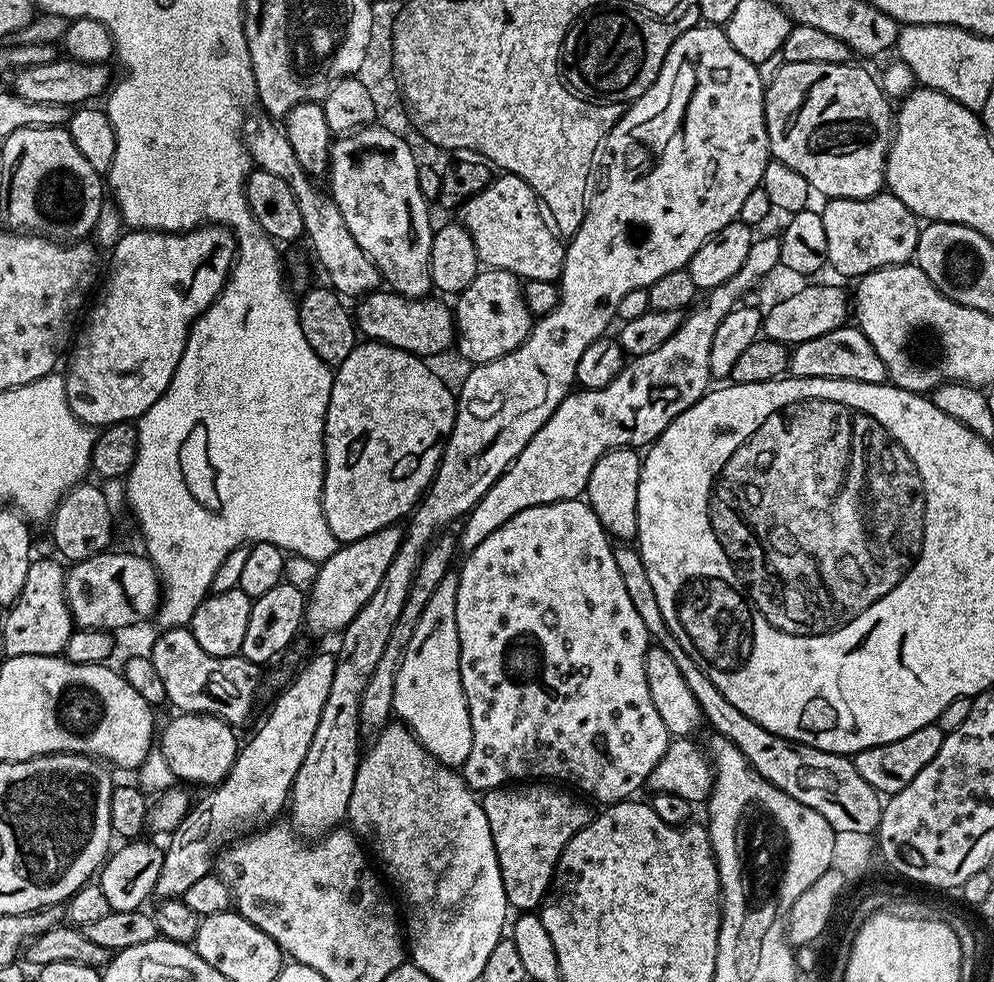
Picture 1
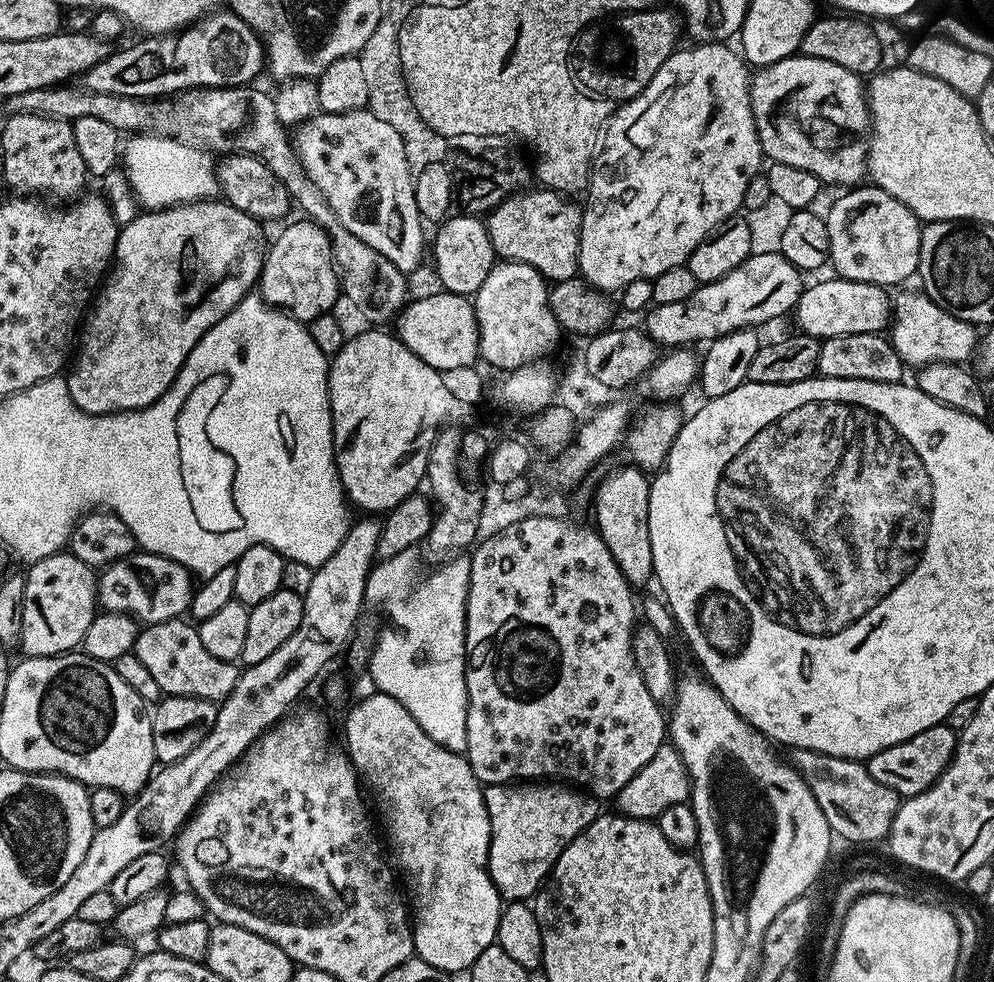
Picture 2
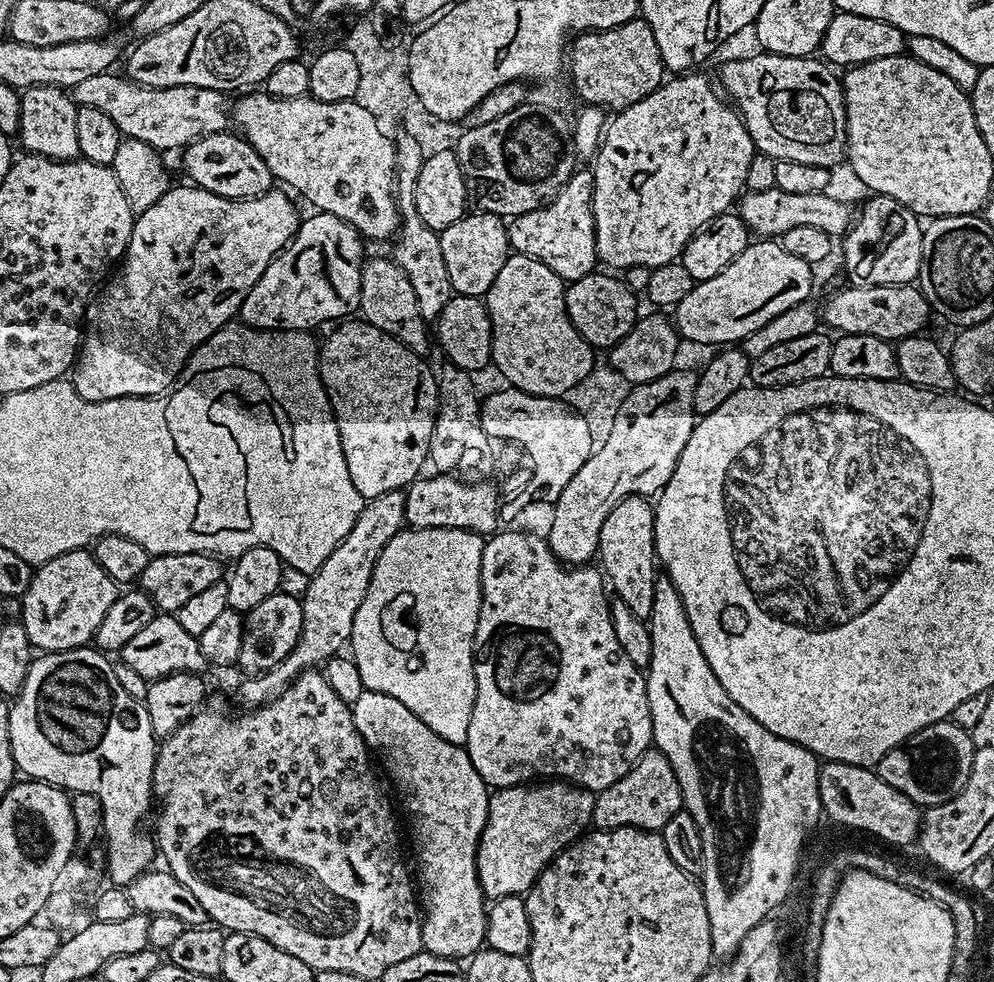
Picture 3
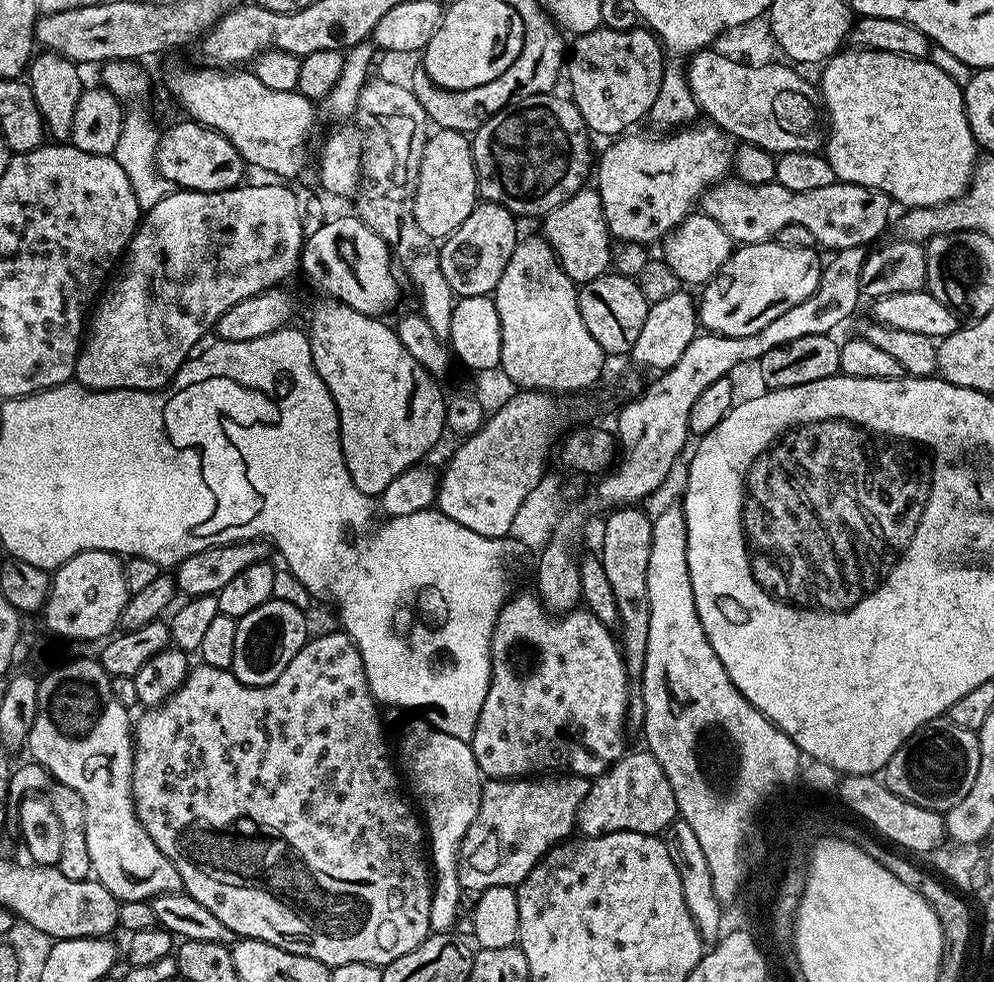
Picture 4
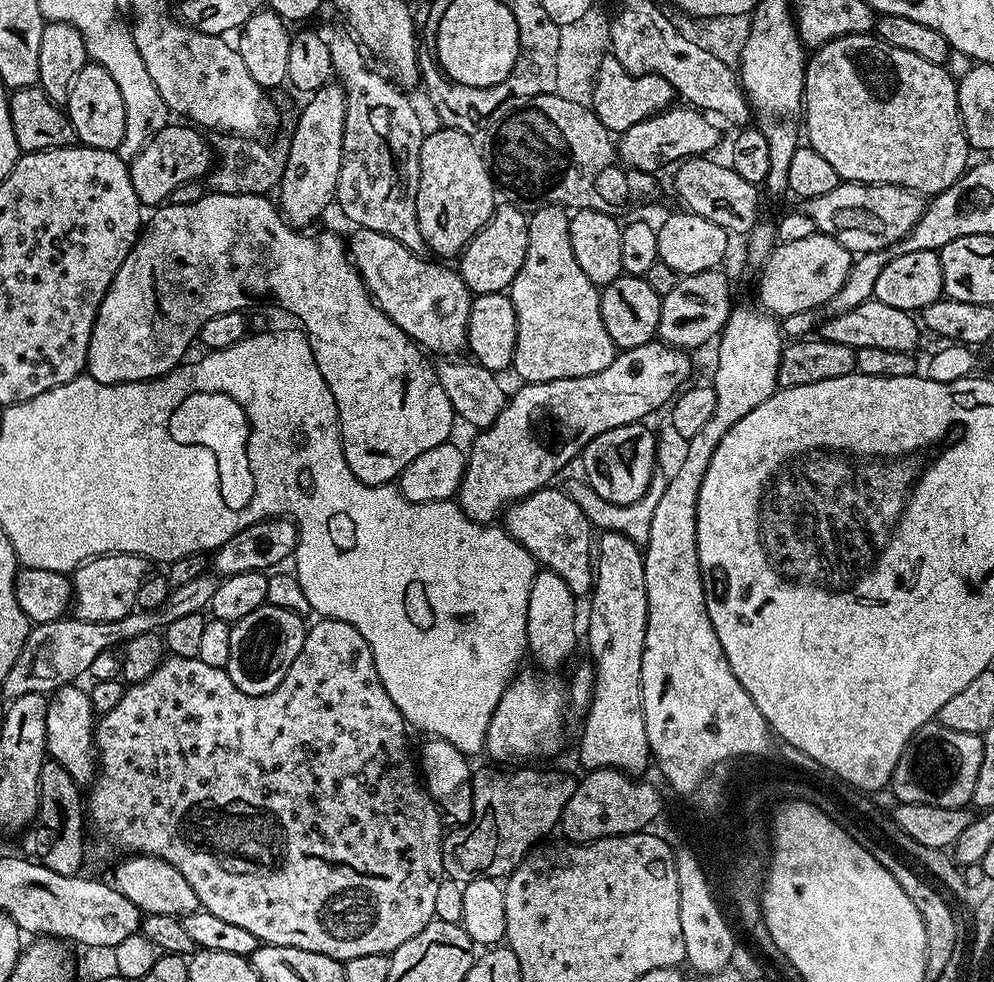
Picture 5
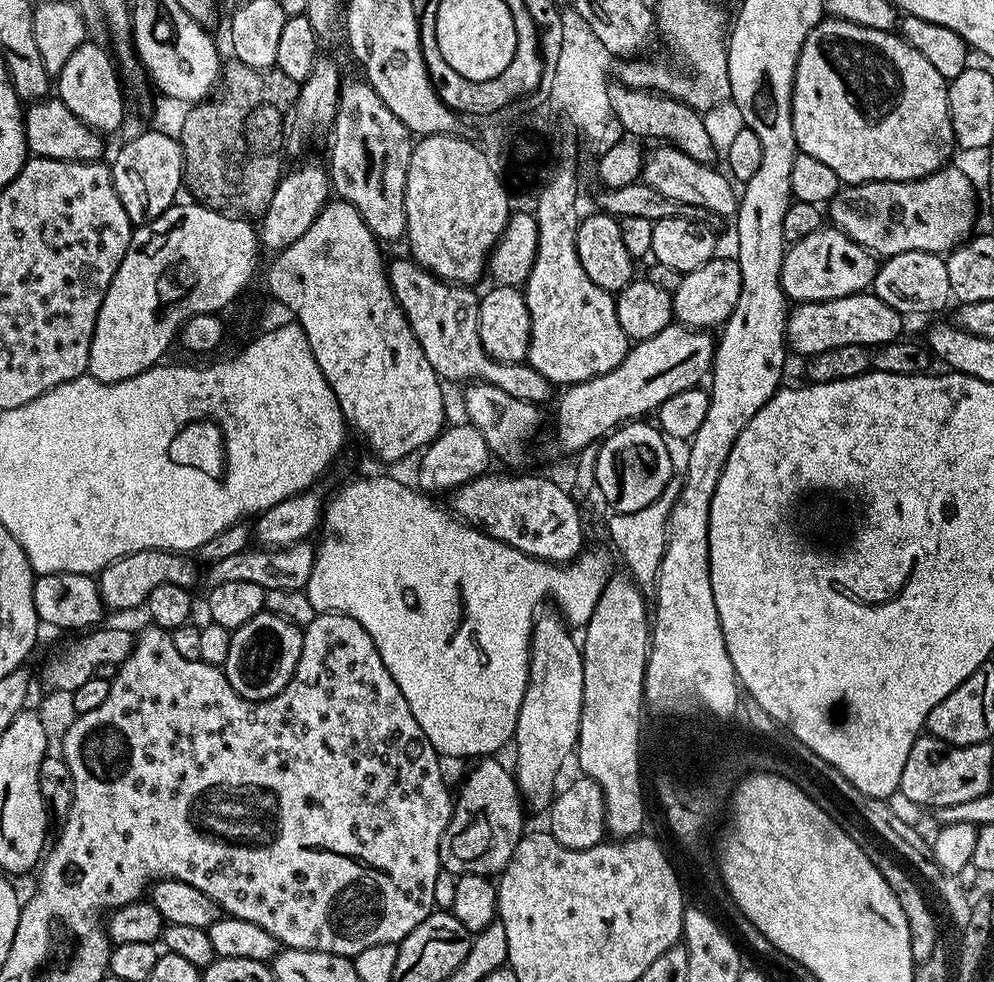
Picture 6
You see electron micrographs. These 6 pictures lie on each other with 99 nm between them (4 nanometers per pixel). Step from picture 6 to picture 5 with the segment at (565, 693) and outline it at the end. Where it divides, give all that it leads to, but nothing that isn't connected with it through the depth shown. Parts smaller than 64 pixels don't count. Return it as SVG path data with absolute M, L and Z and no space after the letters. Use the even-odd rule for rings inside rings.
M537 571L530 586L530 602L526 606L526 634L528 652L541 664L541 669L558 667L575 650L576 604L578 598L570 590L566 578L556 572Z

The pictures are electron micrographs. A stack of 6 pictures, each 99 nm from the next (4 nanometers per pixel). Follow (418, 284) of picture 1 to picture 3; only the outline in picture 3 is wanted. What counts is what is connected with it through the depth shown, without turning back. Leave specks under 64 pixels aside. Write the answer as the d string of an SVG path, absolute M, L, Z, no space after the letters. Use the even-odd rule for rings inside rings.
M252 90L236 105L231 105L230 116L239 135L258 150L262 162L273 177L289 184L300 196L305 196L316 212L329 212L342 222L354 226L361 237L384 240L398 232L398 202L394 197L394 185L398 175L398 148L380 129L381 121L357 100L346 102L322 102L310 94L286 98L271 96L267 90Z

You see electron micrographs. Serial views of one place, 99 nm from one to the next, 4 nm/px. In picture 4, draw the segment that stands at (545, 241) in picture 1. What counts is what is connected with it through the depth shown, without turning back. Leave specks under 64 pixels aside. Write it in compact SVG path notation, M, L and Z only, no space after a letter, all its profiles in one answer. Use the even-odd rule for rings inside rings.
M595 187L581 188L566 202L562 202L562 206L543 217L542 224L542 235L556 252L560 267L577 285L588 284L594 278L605 275L613 267L614 237L608 230L602 198Z

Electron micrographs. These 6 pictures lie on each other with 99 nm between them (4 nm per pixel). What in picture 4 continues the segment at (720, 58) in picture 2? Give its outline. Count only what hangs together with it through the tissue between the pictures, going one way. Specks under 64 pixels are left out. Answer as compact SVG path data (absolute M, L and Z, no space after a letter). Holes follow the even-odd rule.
M688 126L683 130L677 131L675 134L660 134L664 136L632 136L633 134L624 134L619 138L613 139L612 144L604 152L604 157L599 157L598 168L600 164L600 184L598 183L598 191L602 198L602 206L604 207L604 217L608 223L608 230L612 233L617 241L627 242L629 244L643 244L652 246L652 243L663 241L668 233L675 232L689 216L693 215L695 206L703 197L704 193L714 184L719 184L721 180L729 175L732 166L732 153L734 151L733 141L728 133L715 126L707 126L708 128L696 128L697 126Z

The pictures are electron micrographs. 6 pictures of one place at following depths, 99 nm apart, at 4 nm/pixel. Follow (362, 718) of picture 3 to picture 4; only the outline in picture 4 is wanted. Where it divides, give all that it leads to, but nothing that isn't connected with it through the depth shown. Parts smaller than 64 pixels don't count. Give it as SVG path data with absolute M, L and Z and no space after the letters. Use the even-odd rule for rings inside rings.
M419 722L420 724L412 724L408 728L408 733L404 736L404 768L408 771L408 776L412 779L412 784L416 787L416 792L420 795L420 800L424 803L424 812L422 808L422 820L426 825L426 840L430 845L430 864L434 869L434 887L432 889L432 905L430 906L430 922L428 923L429 929L432 932L450 932L453 931L457 926L456 919L460 916L460 895L462 895L462 889L460 887L460 847L464 845L464 839L466 834L470 830L470 826L474 822L474 818L478 814L480 809L480 789L482 787L482 773L478 762L474 758L472 753L472 745L467 740L459 740L454 738L450 734L445 732L439 732L436 728L432 727L427 722Z

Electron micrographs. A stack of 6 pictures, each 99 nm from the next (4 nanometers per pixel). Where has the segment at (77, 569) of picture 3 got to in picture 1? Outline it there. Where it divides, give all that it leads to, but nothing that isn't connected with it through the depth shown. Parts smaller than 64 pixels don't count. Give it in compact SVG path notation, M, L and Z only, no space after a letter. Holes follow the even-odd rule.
M33 559L30 574L26 574L26 586L22 586L22 594L18 594L5 615L8 616L4 620L5 657L22 654L58 656L63 653L74 631L72 612L68 609L68 595L64 589L65 575L65 565L59 559Z

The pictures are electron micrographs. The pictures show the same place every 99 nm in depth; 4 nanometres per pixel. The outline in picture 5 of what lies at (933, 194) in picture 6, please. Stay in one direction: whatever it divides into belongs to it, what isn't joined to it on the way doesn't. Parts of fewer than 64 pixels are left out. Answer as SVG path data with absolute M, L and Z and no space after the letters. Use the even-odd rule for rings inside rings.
M841 182L837 188L830 190L830 194L822 194L822 198L807 201L806 211L810 218L814 218L814 226L818 232L834 237L842 246L846 246L849 252L877 252L912 232L922 211L922 197L918 192L911 192L908 188L893 184Z

